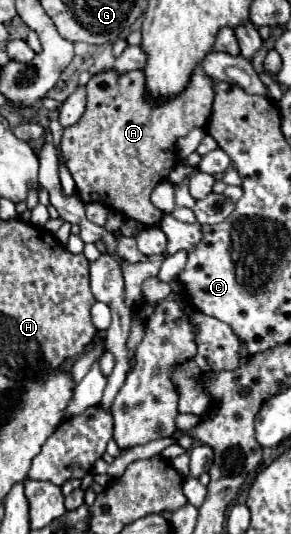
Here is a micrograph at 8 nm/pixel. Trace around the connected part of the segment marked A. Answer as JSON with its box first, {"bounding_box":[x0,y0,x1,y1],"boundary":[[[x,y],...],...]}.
{"bounding_box":[60,68,216,224],"boundary":[[[196,68],[188,88],[180,96],[164,104],[148,104],[144,102],[146,88],[140,70],[122,76],[114,74],[114,70],[94,74],[86,84],[86,110],[74,126],[64,130],[60,144],[80,200],[102,202],[104,206],[120,210],[126,218],[144,224],[160,224],[164,212],[150,202],[150,192],[174,168],[170,162],[176,140],[192,128],[204,128],[208,124],[216,94],[214,84],[210,76]]]}

